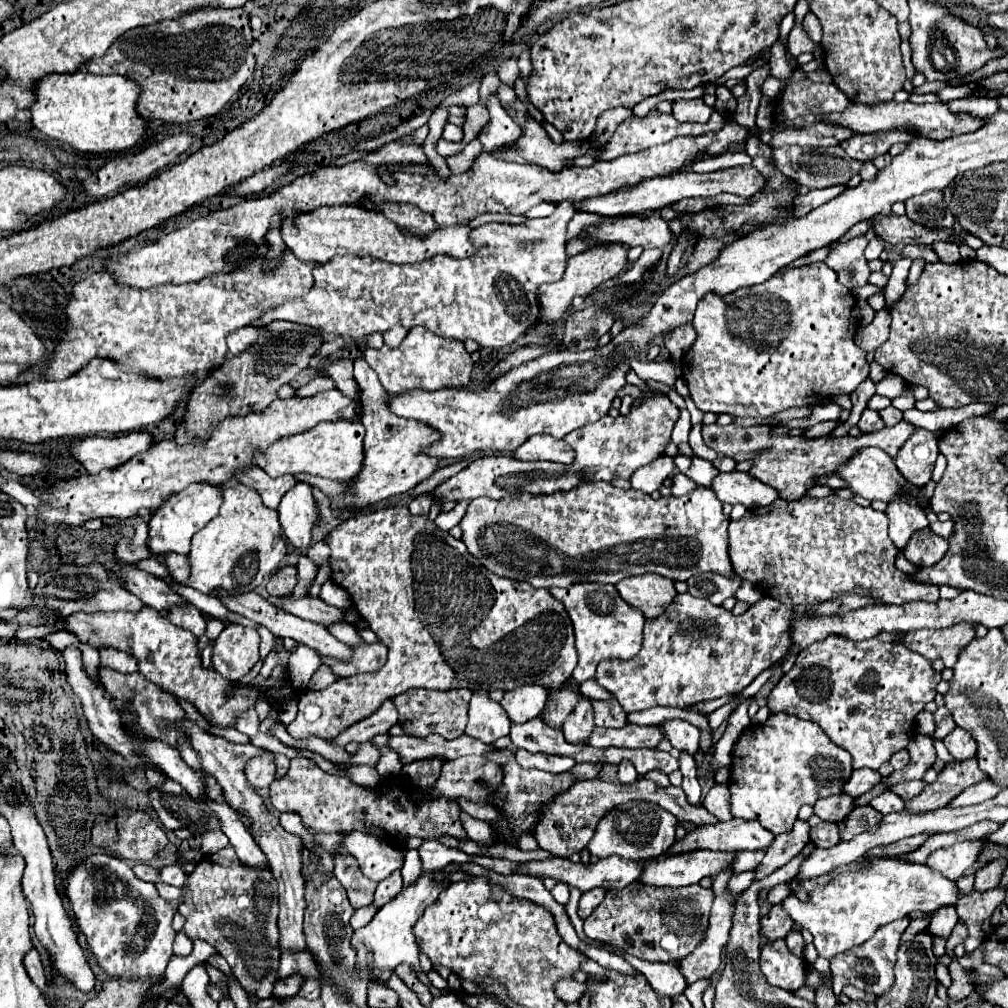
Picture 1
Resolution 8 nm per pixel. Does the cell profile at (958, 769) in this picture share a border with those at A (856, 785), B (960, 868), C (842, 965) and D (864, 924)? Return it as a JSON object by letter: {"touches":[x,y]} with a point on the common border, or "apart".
{"A":"apart","B":"apart","C":"apart","D":"apart"}

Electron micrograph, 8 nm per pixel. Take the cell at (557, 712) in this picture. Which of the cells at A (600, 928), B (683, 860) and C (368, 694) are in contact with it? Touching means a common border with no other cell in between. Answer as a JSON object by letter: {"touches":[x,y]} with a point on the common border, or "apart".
{"A":"apart","B":"apart","C":{"touches":[557,687]}}

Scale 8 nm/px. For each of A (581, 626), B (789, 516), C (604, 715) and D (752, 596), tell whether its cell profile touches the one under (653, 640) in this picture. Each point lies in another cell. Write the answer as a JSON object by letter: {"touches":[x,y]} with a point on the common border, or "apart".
{"A":{"touches":[619,658]},"B":{"touches":[822,601]},"C":{"touches":[620,705]},"D":{"touches":[756,602]}}

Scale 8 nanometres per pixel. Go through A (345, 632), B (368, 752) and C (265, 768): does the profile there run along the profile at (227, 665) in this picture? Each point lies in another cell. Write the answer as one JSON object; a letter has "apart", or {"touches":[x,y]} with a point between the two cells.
{"A":"apart","B":"apart","C":"apart"}

